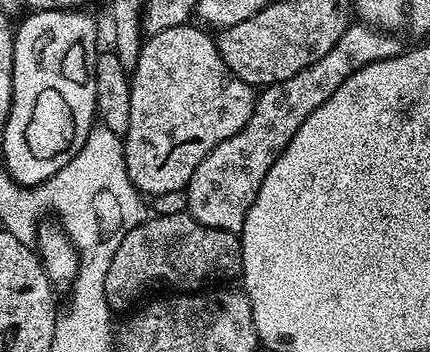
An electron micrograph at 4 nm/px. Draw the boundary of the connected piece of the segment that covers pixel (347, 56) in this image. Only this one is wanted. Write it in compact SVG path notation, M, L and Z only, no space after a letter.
M366 24L348 25L346 32L337 40L337 44L317 64L308 64L297 76L289 76L289 80L281 80L277 84L266 87L256 97L253 116L229 140L217 144L197 164L193 176L186 188L187 208L186 213L193 215L198 222L209 228L221 228L225 232L233 232L242 235L245 216L257 200L257 192L261 188L261 180L265 180L265 172L275 163L275 158L281 156L281 152L293 140L297 128L305 124L305 120L353 72L365 68L374 62L380 62L386 58L396 58L401 52L401 46L395 39L394 33L386 30L376 30L374 26Z

